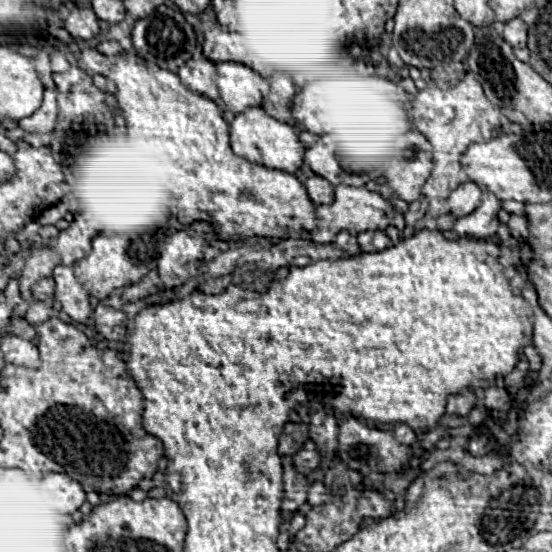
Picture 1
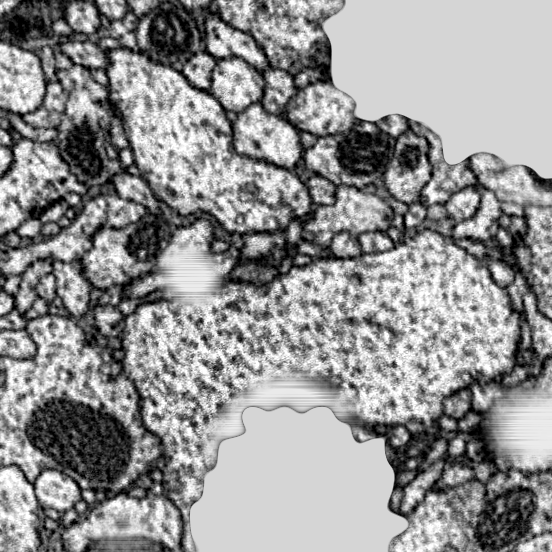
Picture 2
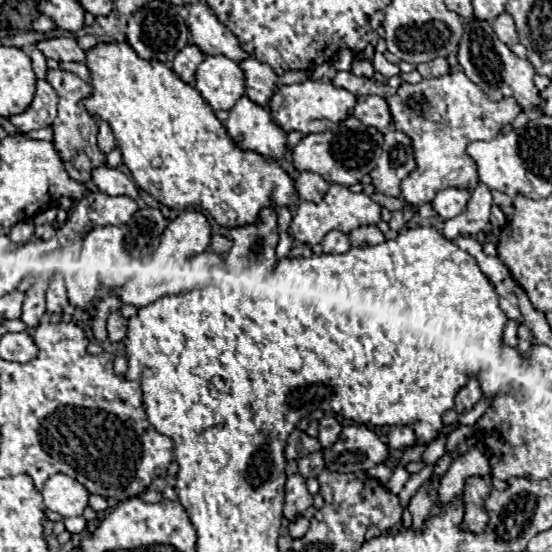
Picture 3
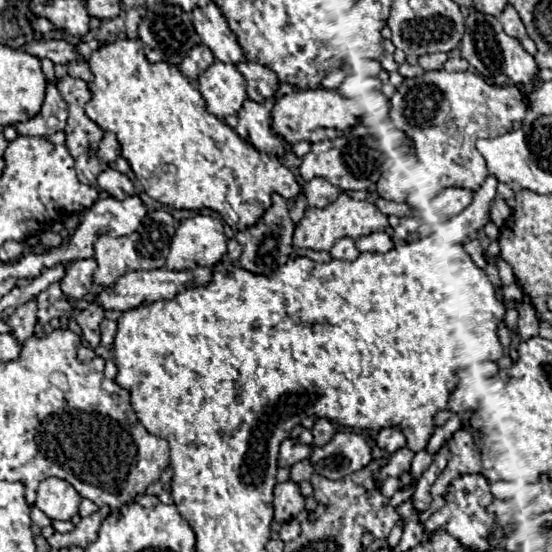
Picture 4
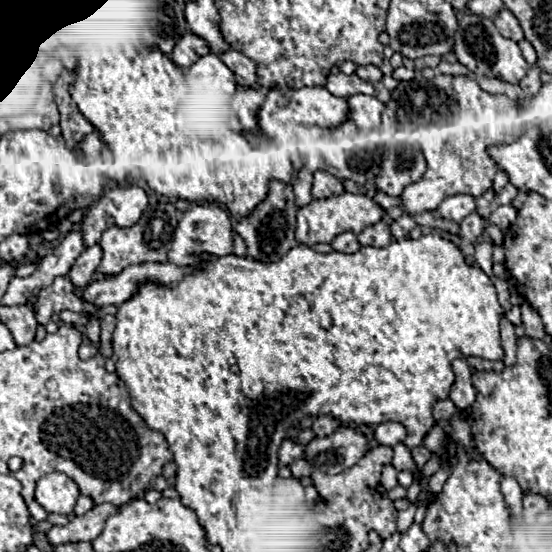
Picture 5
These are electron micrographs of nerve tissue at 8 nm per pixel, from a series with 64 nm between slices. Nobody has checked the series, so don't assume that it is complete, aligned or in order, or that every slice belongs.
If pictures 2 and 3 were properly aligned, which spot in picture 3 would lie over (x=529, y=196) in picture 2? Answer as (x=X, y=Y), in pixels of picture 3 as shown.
(x=520, y=190)

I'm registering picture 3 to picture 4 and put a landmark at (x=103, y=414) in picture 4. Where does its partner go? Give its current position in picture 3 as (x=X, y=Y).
(x=109, y=411)

